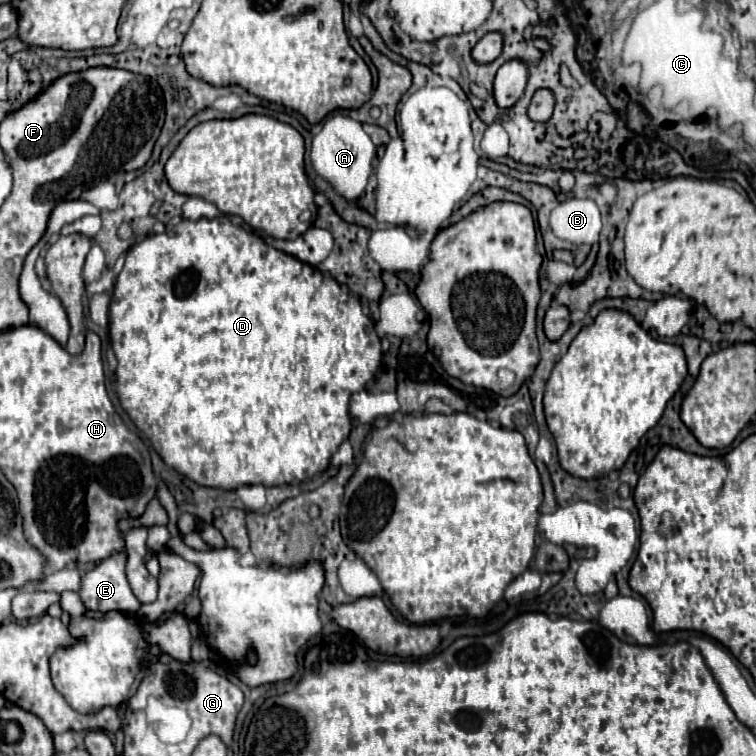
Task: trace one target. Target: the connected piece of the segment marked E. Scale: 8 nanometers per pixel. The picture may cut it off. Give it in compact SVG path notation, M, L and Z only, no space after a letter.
M115 553L83 575L79 595L88 610L103 613L121 611L129 615L137 613L141 603L127 583L125 561L125 553Z

